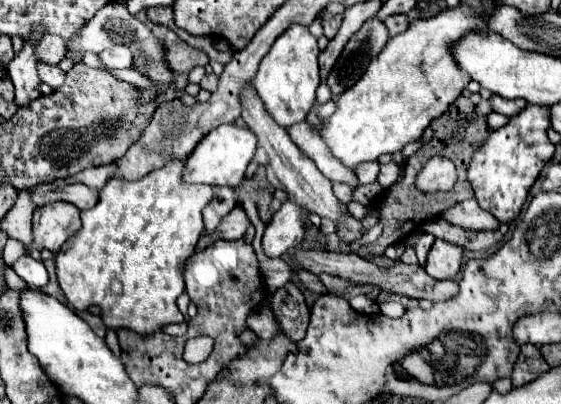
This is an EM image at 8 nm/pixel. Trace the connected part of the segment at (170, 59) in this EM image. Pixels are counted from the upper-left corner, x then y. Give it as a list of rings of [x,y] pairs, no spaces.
[[[153,26],[153,34],[157,34],[157,40],[161,40],[165,48],[165,60],[169,70],[173,72],[173,90],[181,90],[187,86],[187,76],[193,66],[205,66],[209,62],[205,52],[199,52],[185,44],[173,30]]]

